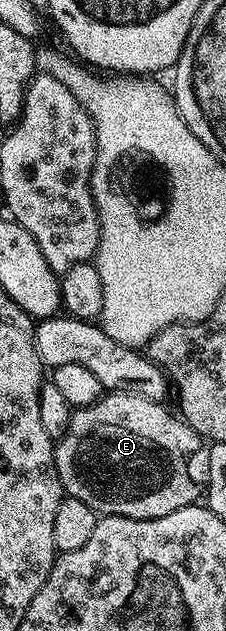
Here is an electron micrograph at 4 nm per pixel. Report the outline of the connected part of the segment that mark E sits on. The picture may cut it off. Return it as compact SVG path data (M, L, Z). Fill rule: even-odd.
M108 391L101 396L100 400L94 402L93 405L82 405L73 408L72 417L68 420L68 431L58 438L55 442L56 447L56 470L58 471L58 479L62 483L65 494L74 499L78 499L82 503L86 503L98 515L107 515L110 517L129 517L130 519L154 519L162 515L170 515L170 511L178 511L187 505L195 505L201 500L202 485L196 482L196 477L192 474L192 460L196 456L201 456L202 438L184 422L184 418L172 413L167 409L167 404L159 401L151 401L137 393L118 393Z

